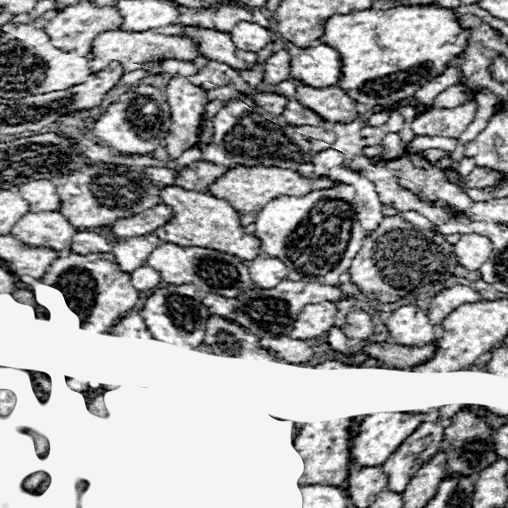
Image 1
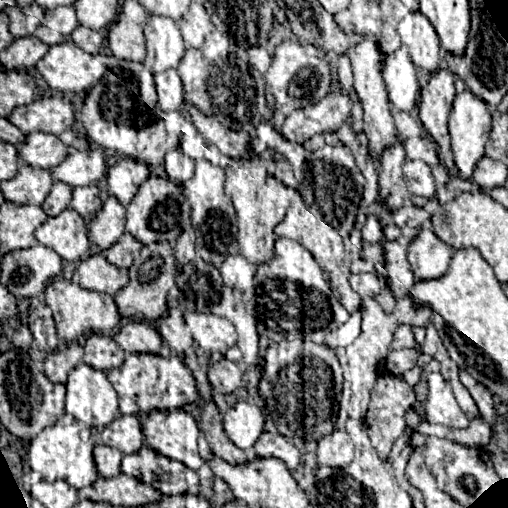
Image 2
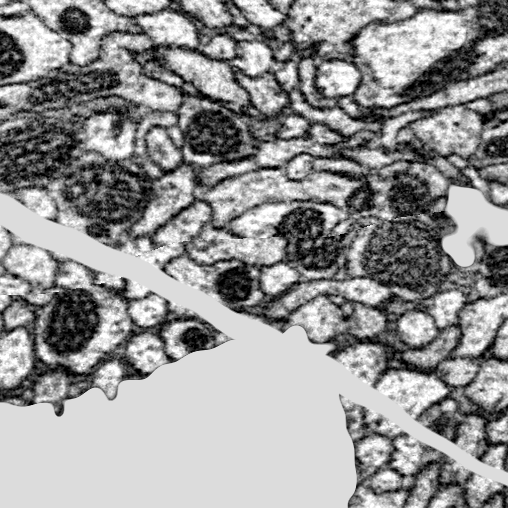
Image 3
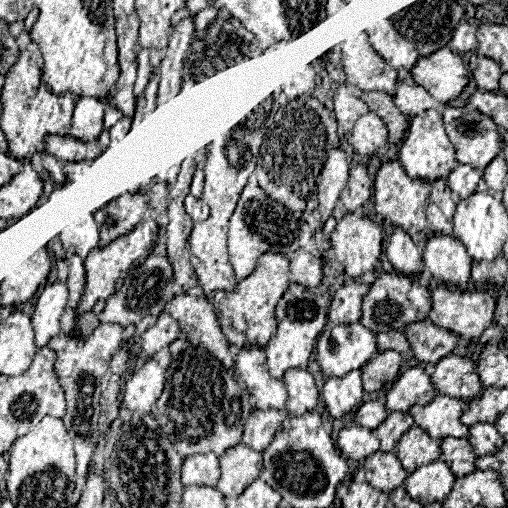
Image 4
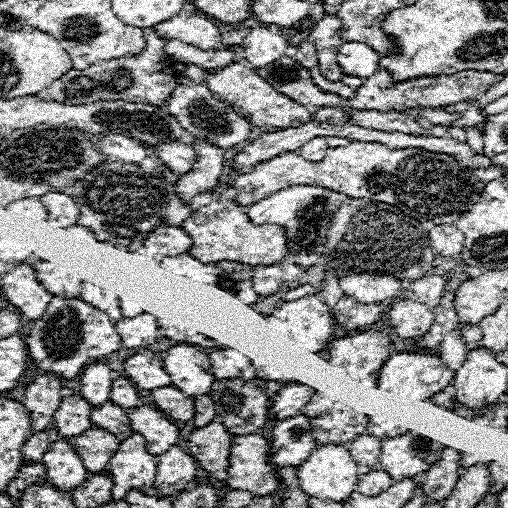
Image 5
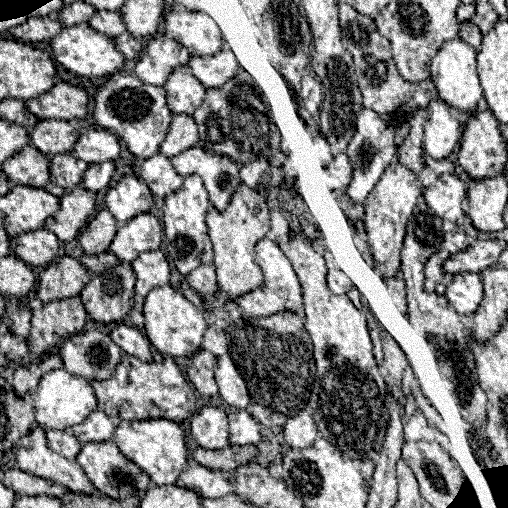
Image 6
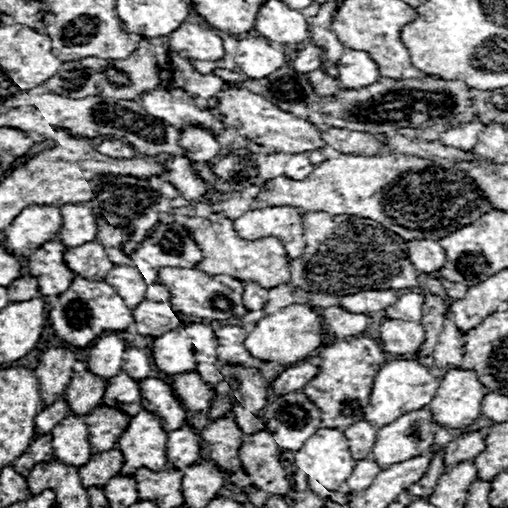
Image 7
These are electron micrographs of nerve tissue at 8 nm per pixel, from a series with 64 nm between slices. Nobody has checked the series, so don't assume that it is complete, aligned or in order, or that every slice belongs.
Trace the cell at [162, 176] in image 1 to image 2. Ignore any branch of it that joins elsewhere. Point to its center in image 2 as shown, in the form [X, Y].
[329, 179]

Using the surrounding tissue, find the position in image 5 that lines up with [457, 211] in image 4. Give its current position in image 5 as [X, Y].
[334, 449]

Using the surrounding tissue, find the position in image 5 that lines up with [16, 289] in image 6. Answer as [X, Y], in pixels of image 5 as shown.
[210, 497]

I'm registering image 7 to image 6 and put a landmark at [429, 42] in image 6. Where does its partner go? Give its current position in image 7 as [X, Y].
[104, 25]

